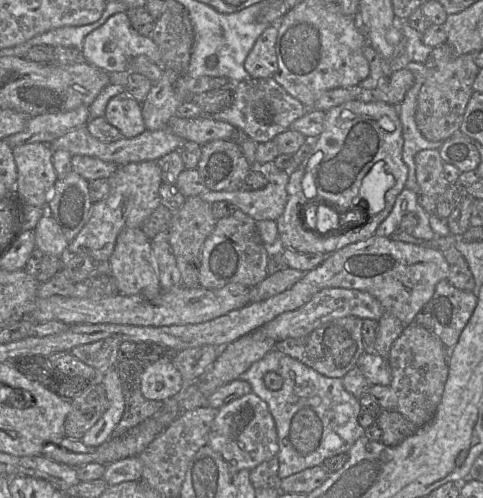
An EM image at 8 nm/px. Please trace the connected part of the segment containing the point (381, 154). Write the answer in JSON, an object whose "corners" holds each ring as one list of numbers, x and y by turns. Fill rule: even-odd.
{"corners":[[354,100,331,108,326,112,324,128,316,138,316,145,305,160,295,170,290,171,287,204,283,214,276,220,278,245,300,253,329,256,350,244,369,239,375,235,379,225,392,211,396,198,406,188,407,179,408,167,403,161,403,134,398,106,377,100,368,102],[313,205,323,205,334,211,341,208,350,216,348,219,353,221,343,226,342,220,338,231,328,235,317,233,317,229,310,228,304,221,305,218,307,220,307,215,304,216,305,211,310,209,308,212,312,210,315,212]]}

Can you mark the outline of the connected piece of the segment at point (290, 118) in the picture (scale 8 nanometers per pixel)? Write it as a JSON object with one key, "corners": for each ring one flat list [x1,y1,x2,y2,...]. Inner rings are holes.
{"corners":[[269,77,250,78,235,84,231,106,209,116,231,124,259,144,274,140,307,112,307,108,299,100,292,97,273,77]]}

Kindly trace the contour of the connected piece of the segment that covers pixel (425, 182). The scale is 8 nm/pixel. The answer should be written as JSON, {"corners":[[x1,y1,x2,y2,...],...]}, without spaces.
{"corners":[[427,149,415,156,416,178,420,192,429,196,440,196,450,183,445,178,443,160,437,149]]}

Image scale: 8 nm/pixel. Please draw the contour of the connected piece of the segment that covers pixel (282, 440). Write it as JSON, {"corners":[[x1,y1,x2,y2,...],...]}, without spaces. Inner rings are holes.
{"corners":[[279,350,268,352,238,379,247,381,252,392,267,403,275,421,280,479,322,465,325,459,348,452,365,435,365,429,358,423,361,412,359,399,345,390,342,378,326,377],[270,371,282,377,280,390,272,391,265,386,264,375]]}

